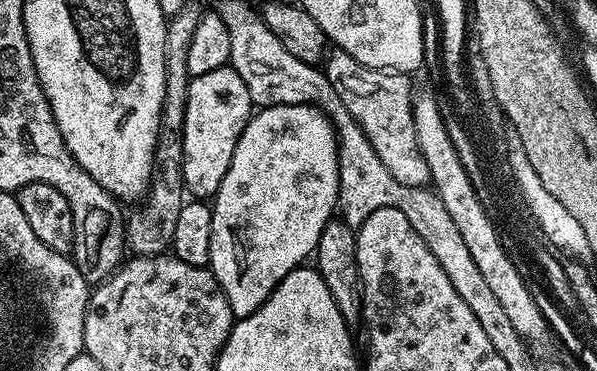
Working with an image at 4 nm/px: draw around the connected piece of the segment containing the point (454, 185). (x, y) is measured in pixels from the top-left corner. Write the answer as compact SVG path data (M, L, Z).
M417 88L412 96L412 114L414 115L415 134L418 138L419 150L426 159L429 180L433 190L442 199L451 219L458 226L458 231L469 248L471 258L478 266L483 279L493 294L497 296L498 303L505 309L505 314L518 331L521 338L531 346L542 347L552 343L554 334L546 323L545 316L538 309L529 288L517 271L516 261L509 257L498 236L498 230L491 219L486 215L485 209L470 183L466 169L458 158L454 143L450 140L449 132L446 131L443 110L440 109L435 95L428 89Z

